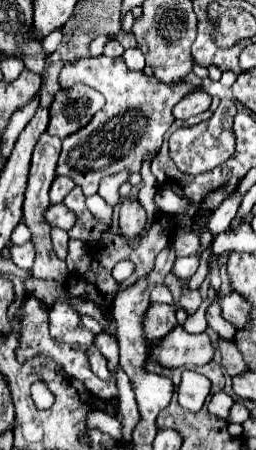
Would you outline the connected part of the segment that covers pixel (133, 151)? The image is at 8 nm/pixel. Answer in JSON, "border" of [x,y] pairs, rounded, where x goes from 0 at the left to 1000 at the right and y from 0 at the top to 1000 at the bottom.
{"border":[[[332,124],[293,138],[262,138],[230,160],[238,196],[277,196],[301,182],[371,196],[418,222],[402,244],[387,244],[340,280],[246,311],[246,333],[223,360],[223,387],[285,396],[285,404],[324,418],[332,436],[363,436],[379,427],[402,391],[434,391],[480,373],[543,382],[566,342],[629,329],[637,298],[684,267],[668,253],[676,236],[770,196],[738,182],[652,191],[613,173],[574,173],[559,160],[496,156],[473,129],[441,133],[418,124]]]}

